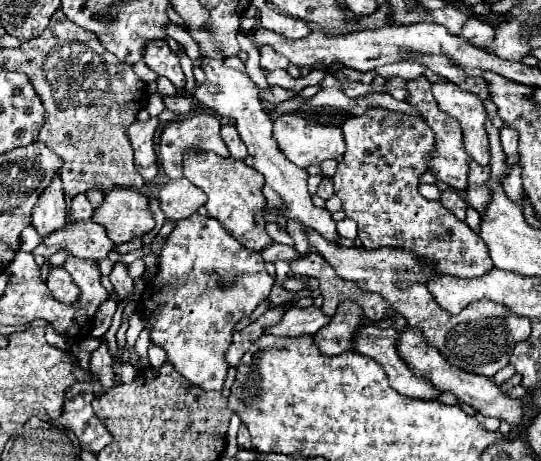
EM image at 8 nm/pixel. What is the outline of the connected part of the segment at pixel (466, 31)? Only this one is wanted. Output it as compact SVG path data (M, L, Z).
M468 19L466 25L462 27L460 31L460 37L464 41L468 41L470 45L476 45L476 47L482 47L484 43L492 41L492 27L484 21L478 21L478 19Z

